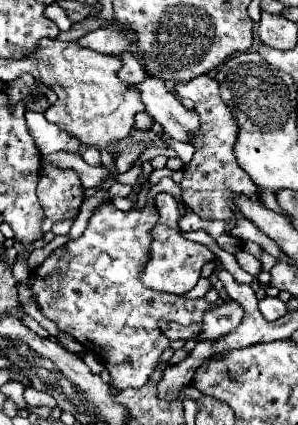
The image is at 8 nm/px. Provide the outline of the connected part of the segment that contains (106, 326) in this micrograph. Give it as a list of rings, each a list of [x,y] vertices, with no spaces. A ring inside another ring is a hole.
[[[113,204],[97,206],[83,236],[51,252],[39,270],[29,272],[27,284],[17,286],[21,304],[35,300],[41,314],[53,320],[61,332],[71,334],[87,350],[101,356],[111,374],[111,386],[117,390],[141,388],[149,382],[161,352],[169,348],[169,340],[159,330],[159,320],[203,324],[207,310],[225,304],[221,298],[213,304],[205,298],[177,298],[141,284],[141,270],[149,258],[149,232],[157,218],[157,208],[121,212]]]

